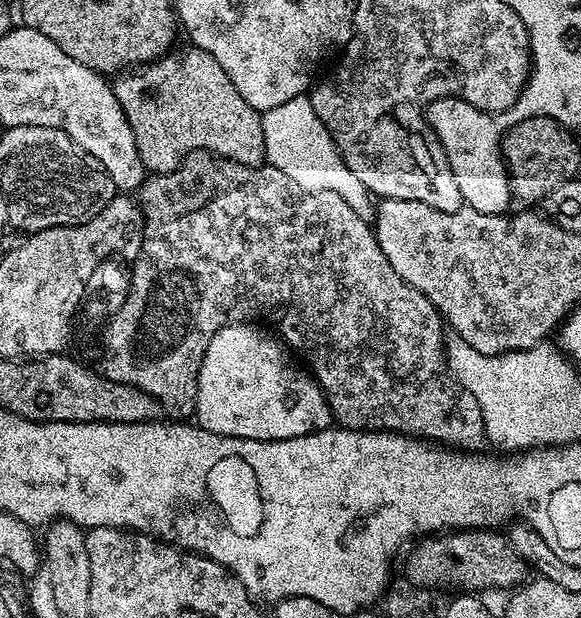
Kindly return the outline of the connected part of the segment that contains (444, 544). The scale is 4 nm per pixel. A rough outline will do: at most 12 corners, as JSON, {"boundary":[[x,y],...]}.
{"boundary":[[497,530],[418,539],[406,578],[485,594],[516,589],[525,561]]}

